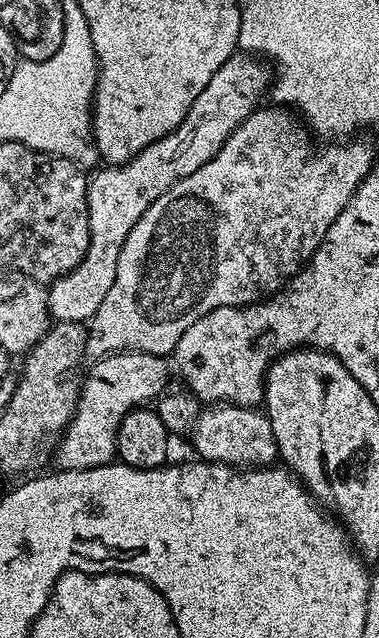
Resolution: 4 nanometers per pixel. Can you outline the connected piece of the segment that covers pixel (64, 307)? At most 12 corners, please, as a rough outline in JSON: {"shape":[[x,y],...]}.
{"shape":[[238,52],[187,116],[89,178],[89,247],[48,287],[88,323],[135,224],[203,168],[271,86]]}

